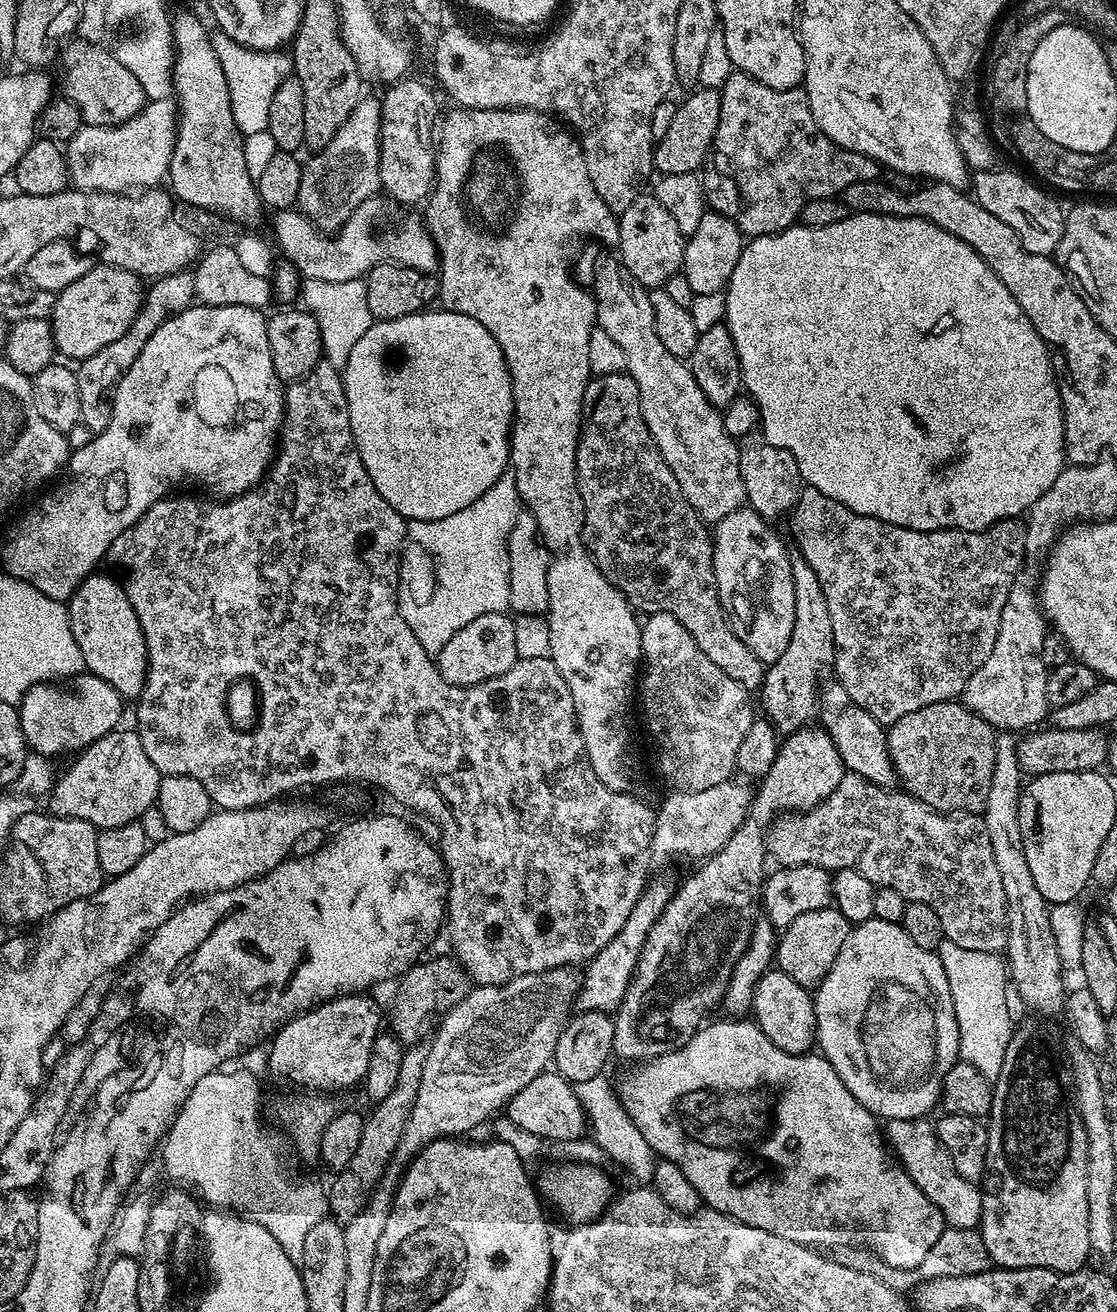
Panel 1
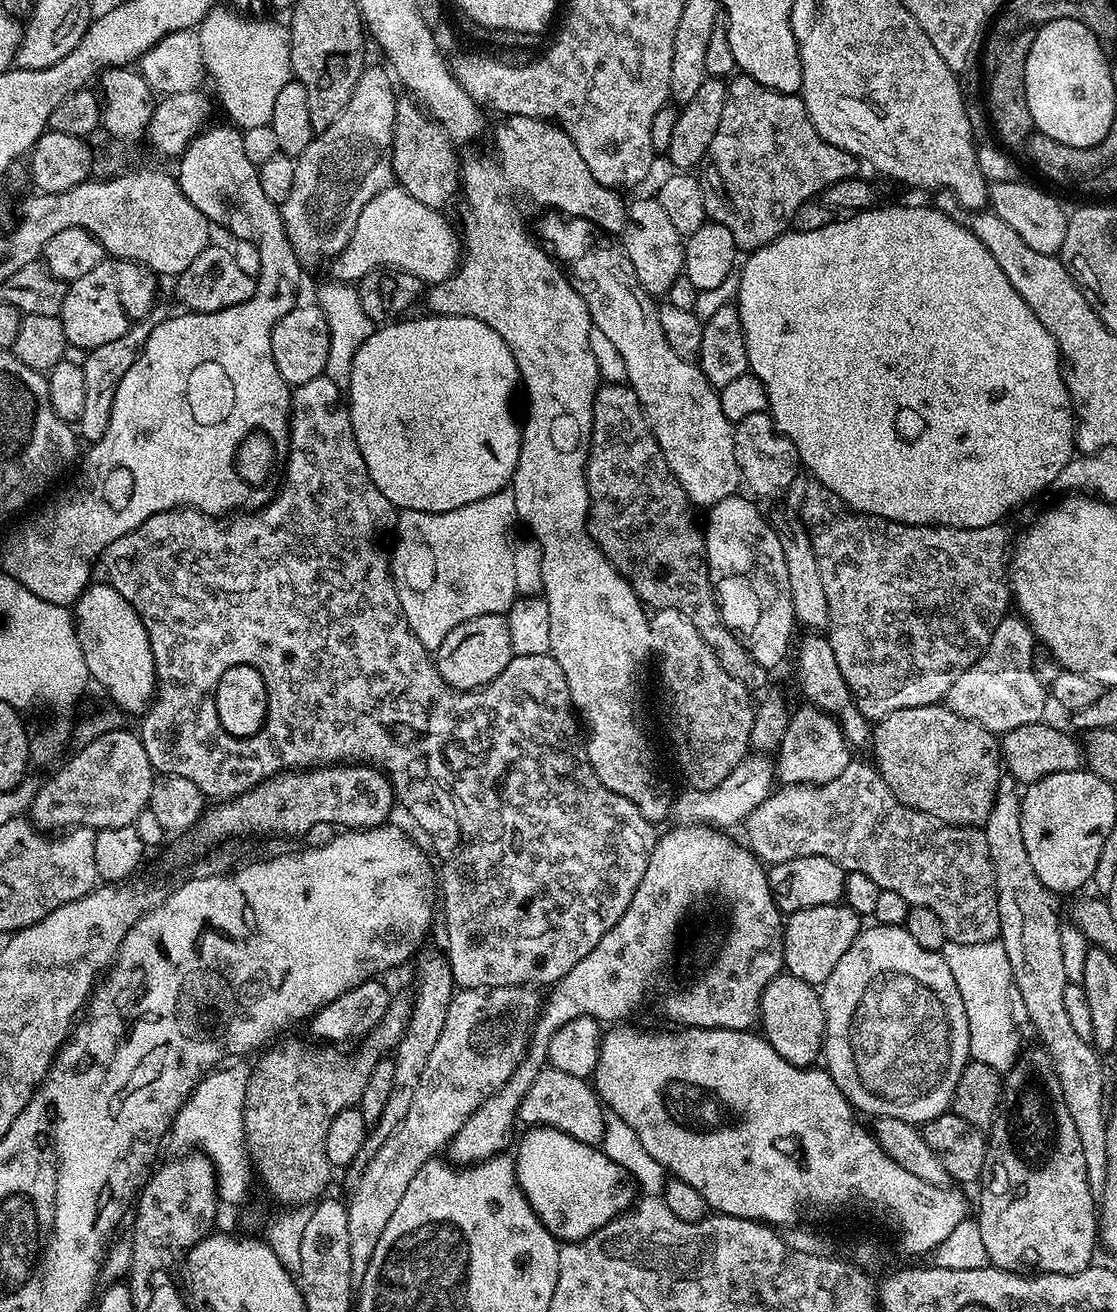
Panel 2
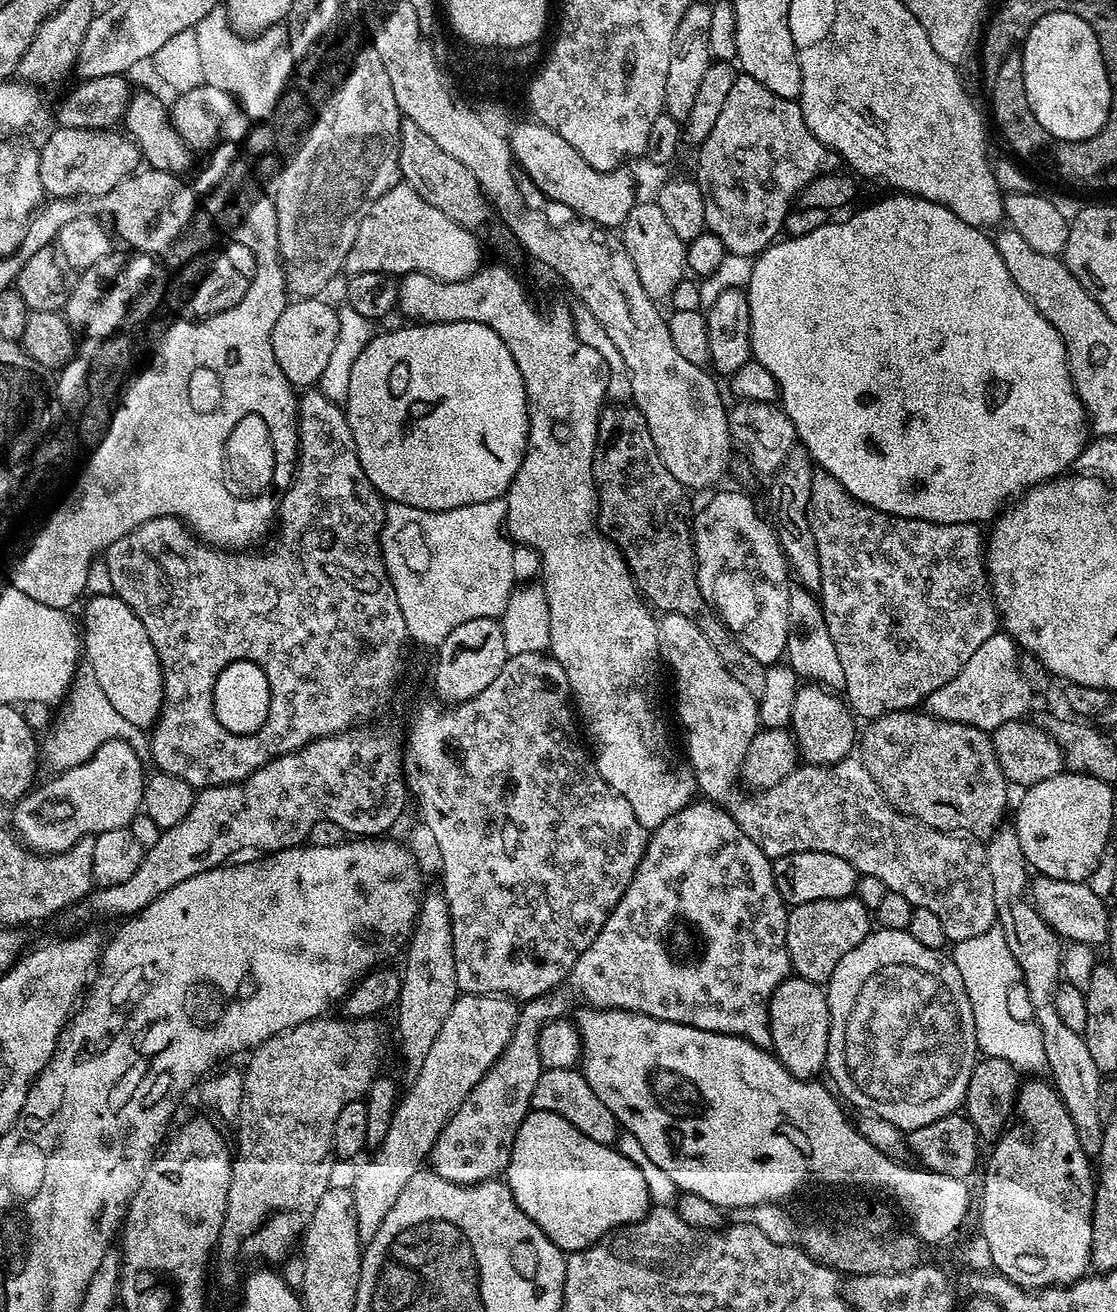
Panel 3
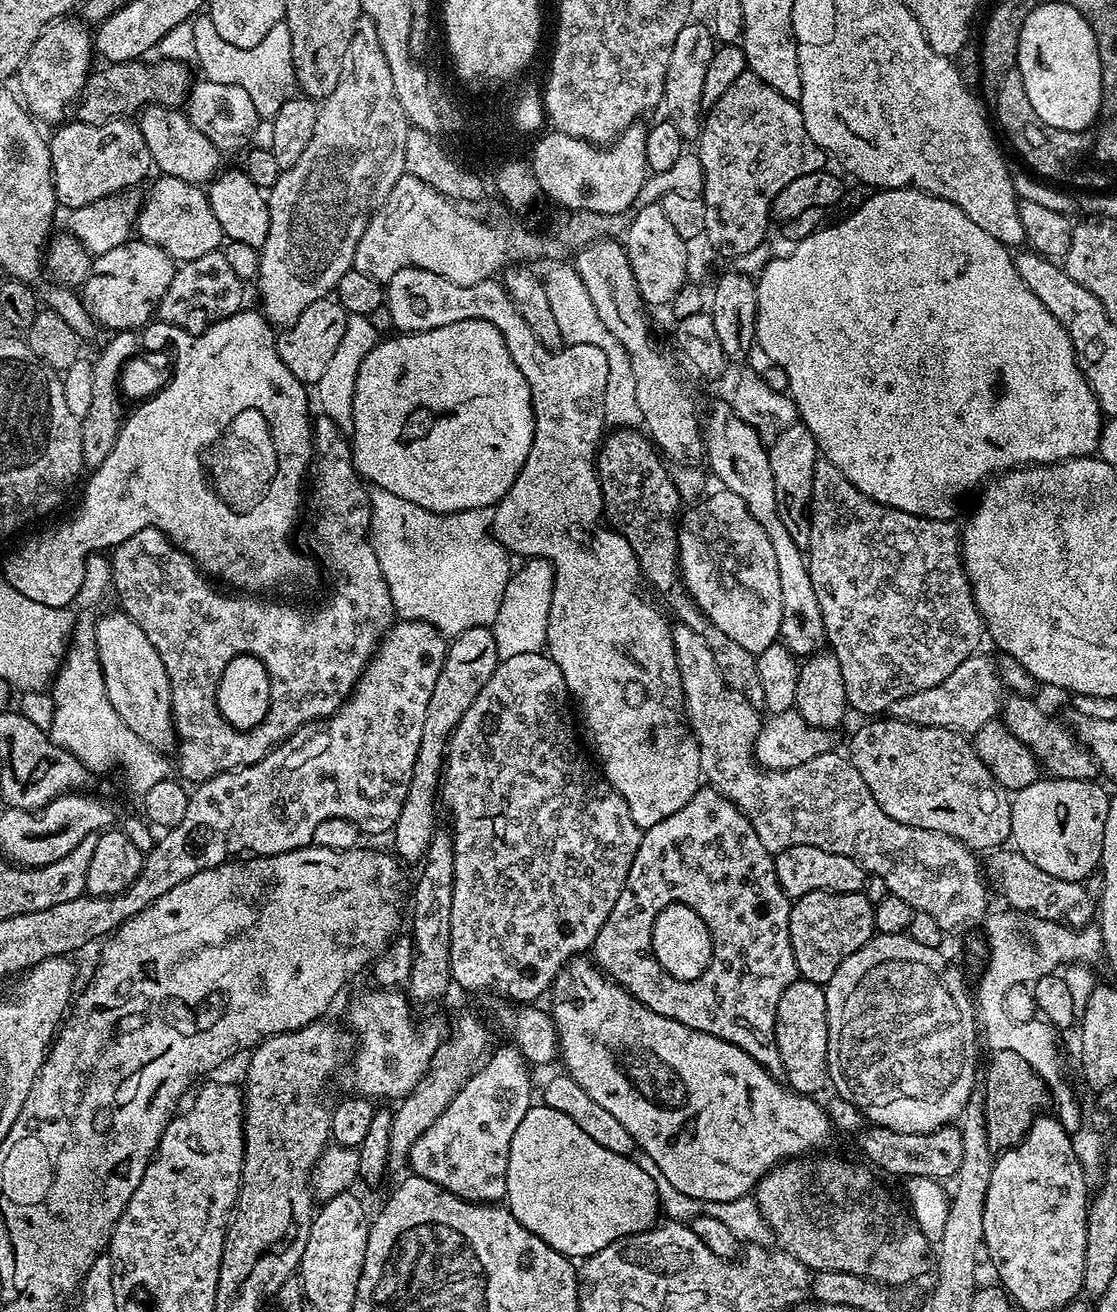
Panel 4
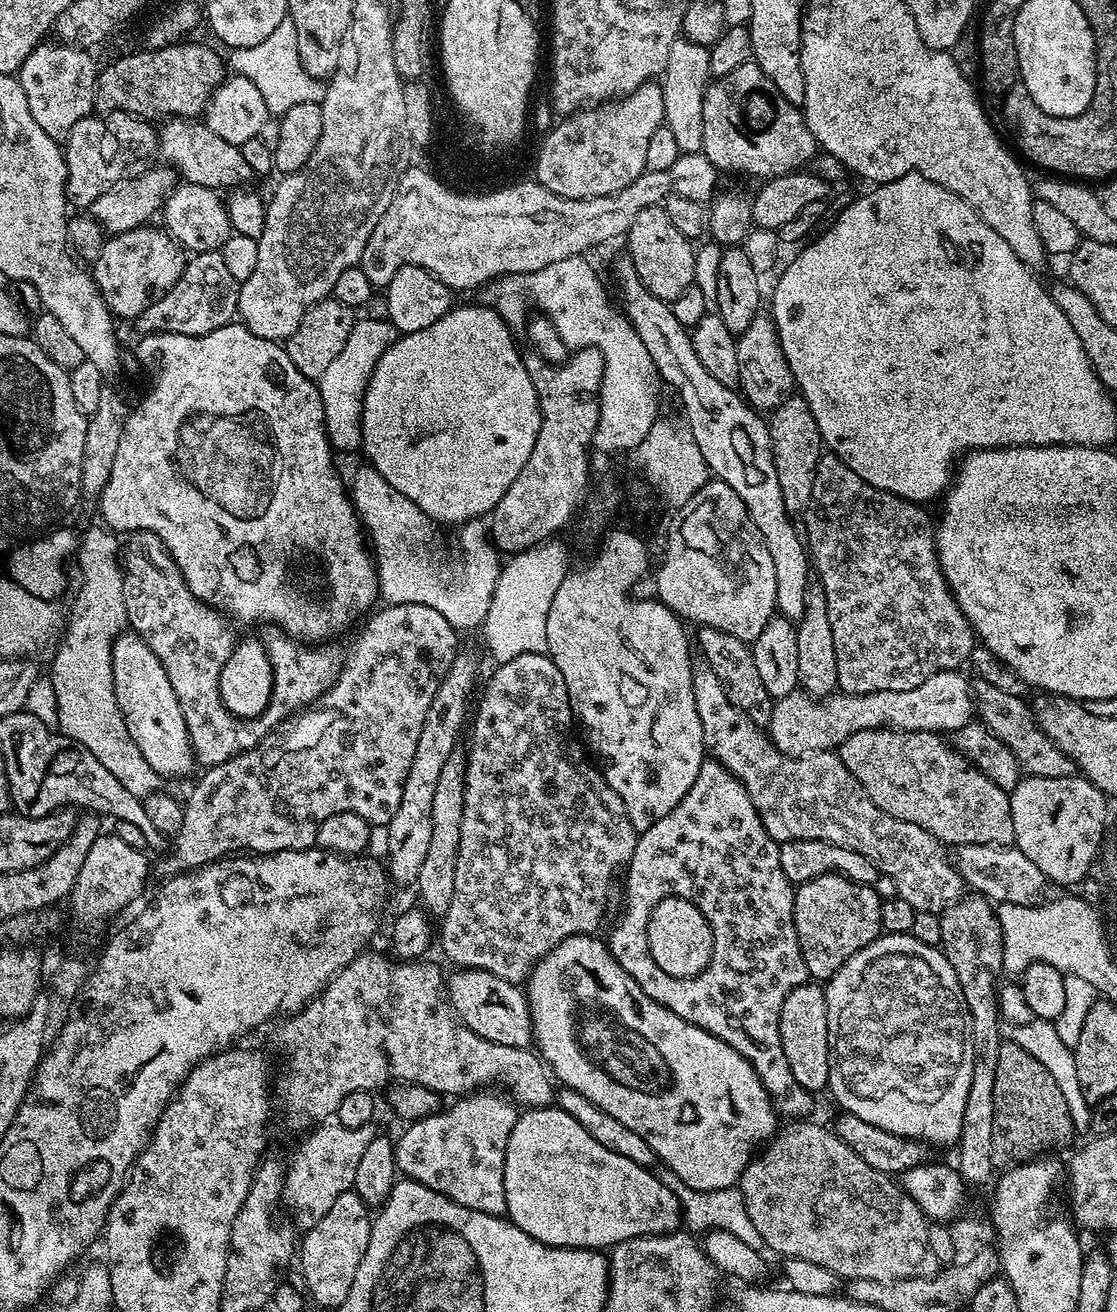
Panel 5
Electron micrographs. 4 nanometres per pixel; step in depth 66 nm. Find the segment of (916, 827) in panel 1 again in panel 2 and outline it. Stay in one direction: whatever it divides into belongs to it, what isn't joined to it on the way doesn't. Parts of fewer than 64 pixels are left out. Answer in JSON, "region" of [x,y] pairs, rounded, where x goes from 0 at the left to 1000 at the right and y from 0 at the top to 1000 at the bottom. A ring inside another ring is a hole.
{"region":[[[780,582],[759,582],[750,593],[745,593],[739,598],[707,598],[692,603],[682,614],[671,620],[669,631],[669,643],[685,659],[726,652],[743,654],[750,657],[756,665],[779,666],[789,678],[808,681],[814,691],[829,691],[836,694],[836,697],[843,700],[850,716],[859,720],[875,720],[886,718],[895,713],[893,678],[890,657],[886,657],[886,645],[883,645],[883,636],[874,630],[859,631],[857,628],[843,628],[834,622],[811,614],[800,606],[797,599],[793,599]]]}

